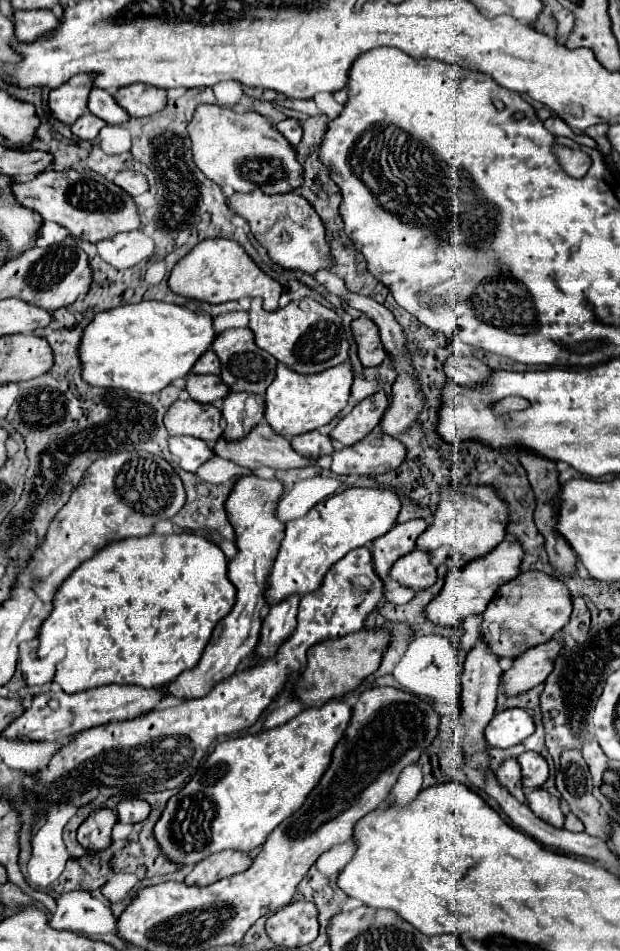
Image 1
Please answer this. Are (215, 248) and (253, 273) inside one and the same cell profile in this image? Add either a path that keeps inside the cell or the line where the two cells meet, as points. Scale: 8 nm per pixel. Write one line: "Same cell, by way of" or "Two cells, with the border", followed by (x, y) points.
Same cell, by way of (215, 251)

